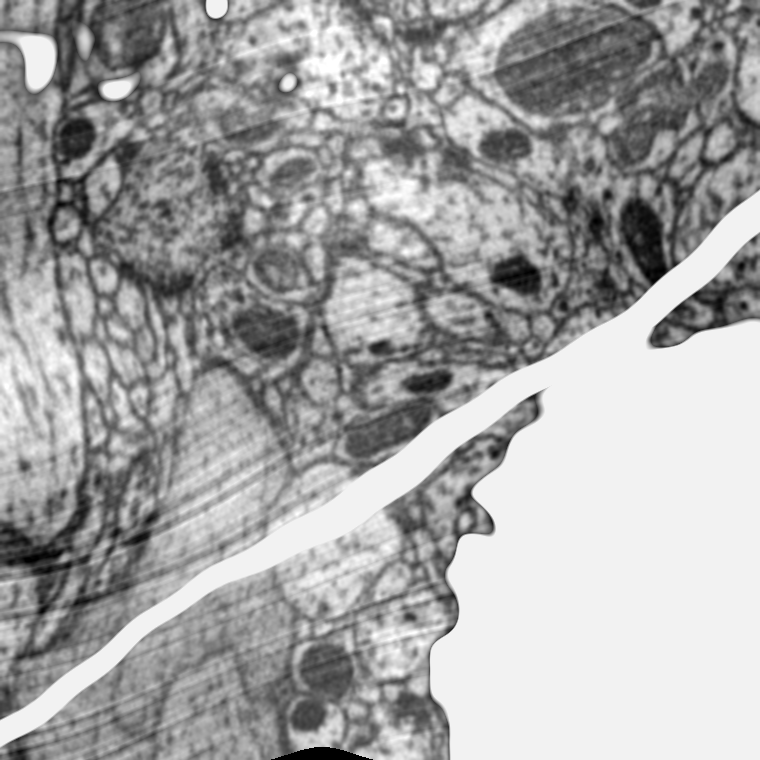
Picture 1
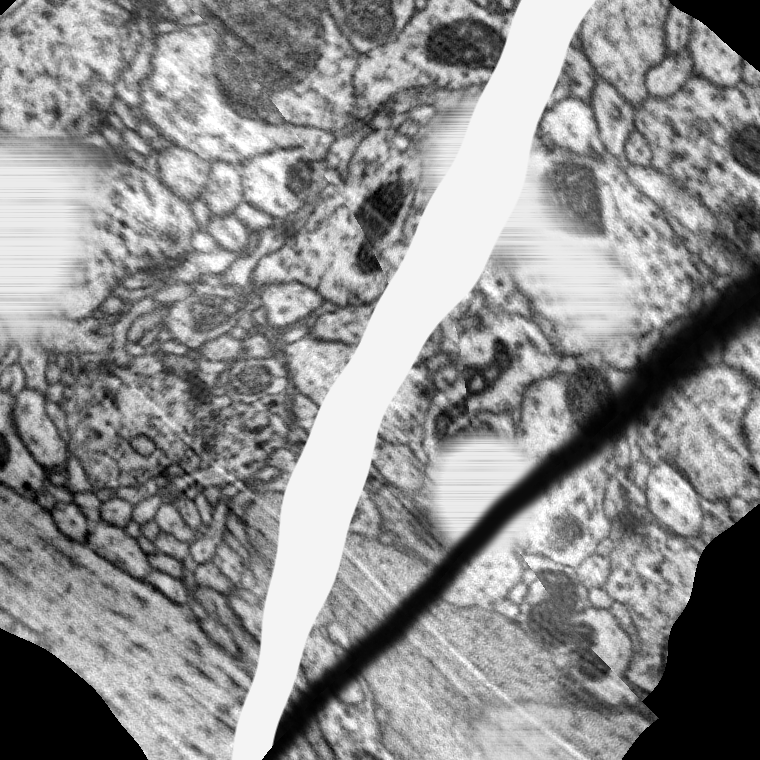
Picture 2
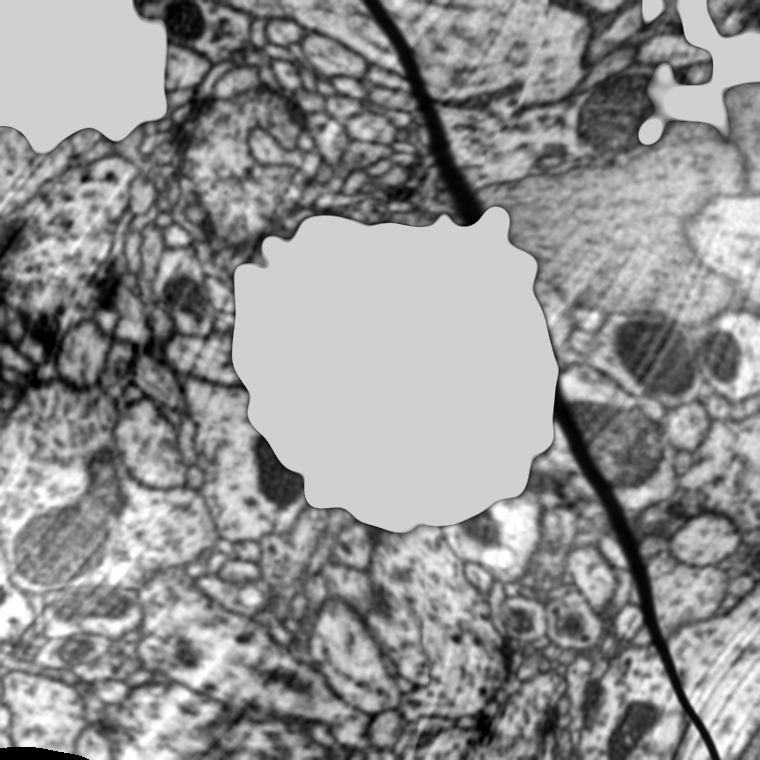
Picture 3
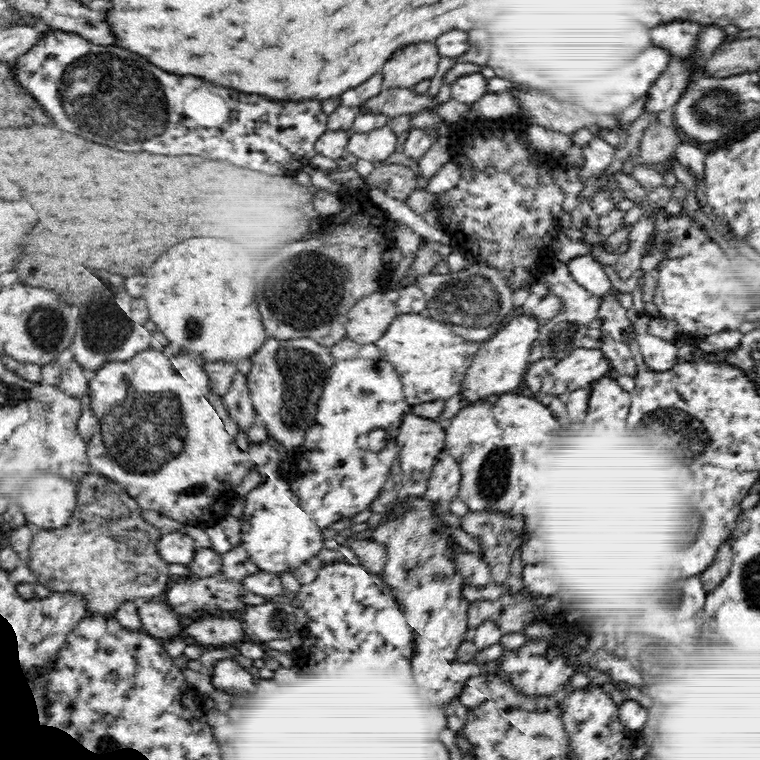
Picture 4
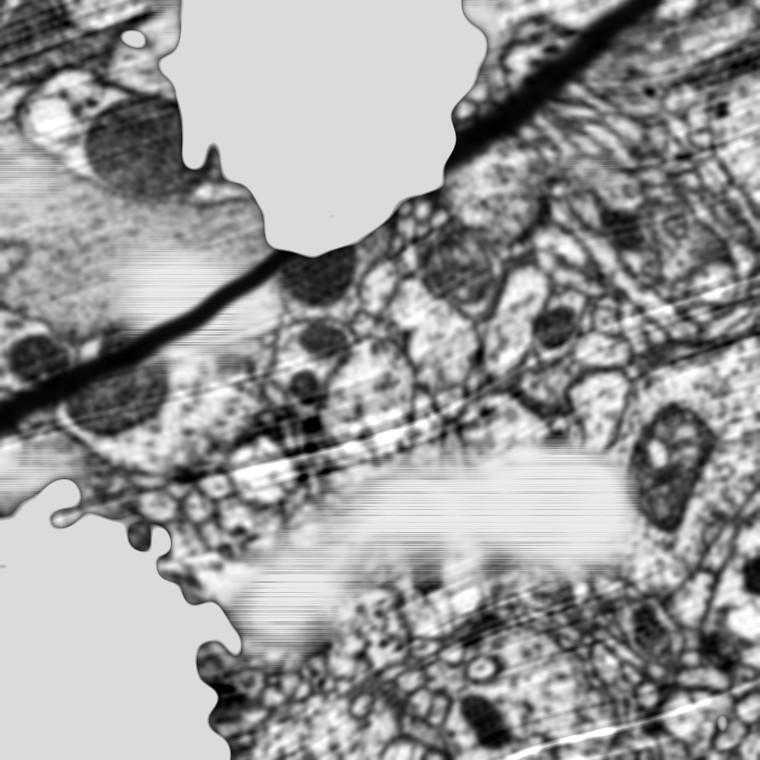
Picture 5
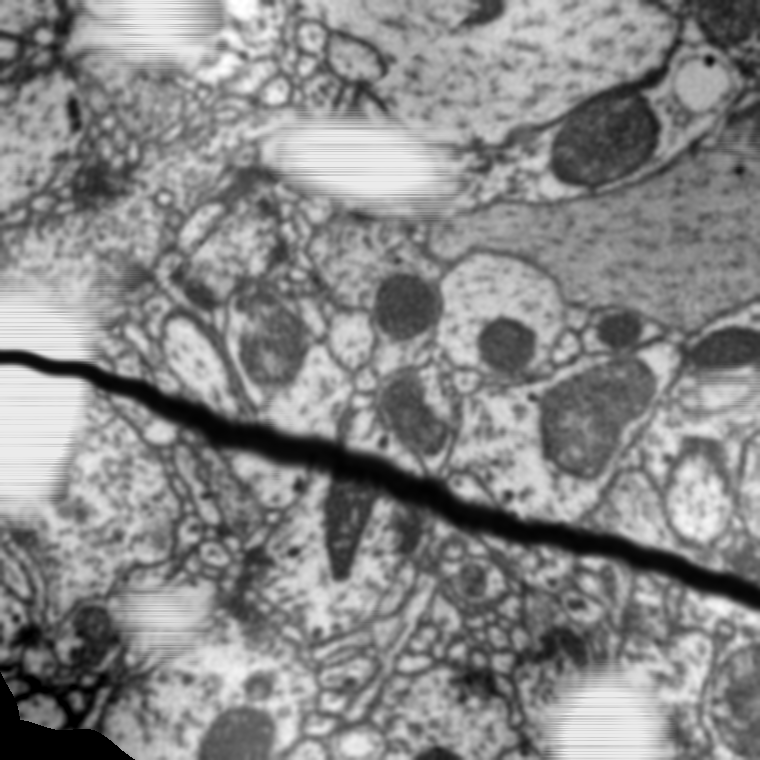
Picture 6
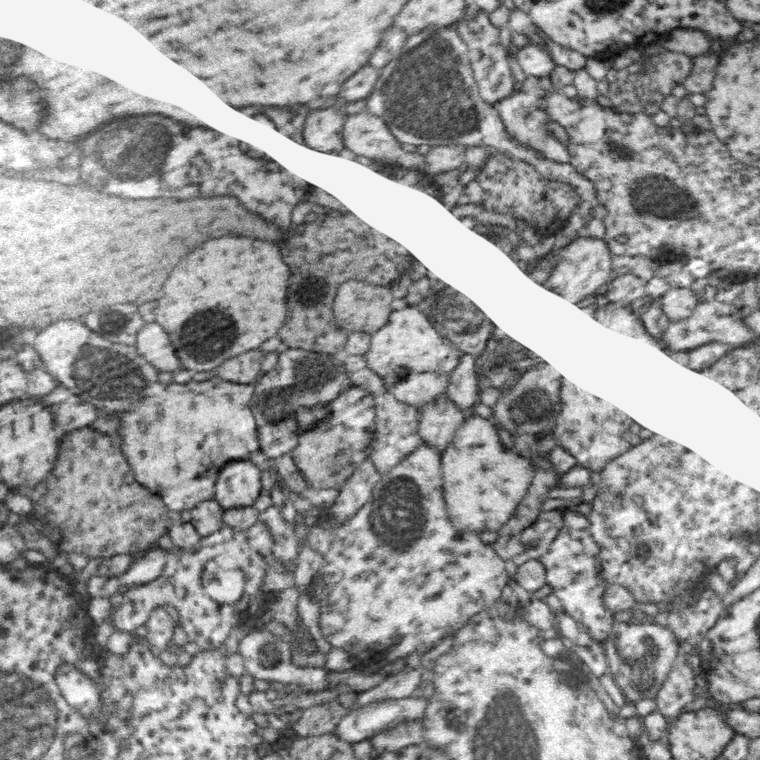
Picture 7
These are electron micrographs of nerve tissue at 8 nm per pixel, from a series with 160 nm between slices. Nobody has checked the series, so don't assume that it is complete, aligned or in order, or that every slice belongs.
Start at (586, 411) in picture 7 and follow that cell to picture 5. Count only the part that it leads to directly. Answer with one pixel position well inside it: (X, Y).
(600, 401)

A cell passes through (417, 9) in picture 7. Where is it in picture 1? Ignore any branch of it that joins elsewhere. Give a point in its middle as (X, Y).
(78, 292)

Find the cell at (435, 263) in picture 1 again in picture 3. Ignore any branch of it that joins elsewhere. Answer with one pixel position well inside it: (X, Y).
(219, 360)

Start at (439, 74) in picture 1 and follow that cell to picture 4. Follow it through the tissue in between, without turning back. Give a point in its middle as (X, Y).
(660, 356)

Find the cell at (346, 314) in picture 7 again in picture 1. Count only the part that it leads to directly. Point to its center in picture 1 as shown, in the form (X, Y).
(318, 378)

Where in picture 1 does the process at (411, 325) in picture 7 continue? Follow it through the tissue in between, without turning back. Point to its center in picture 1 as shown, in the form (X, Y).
(371, 311)

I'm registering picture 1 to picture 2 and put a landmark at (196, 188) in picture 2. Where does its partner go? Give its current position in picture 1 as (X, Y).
(407, 86)

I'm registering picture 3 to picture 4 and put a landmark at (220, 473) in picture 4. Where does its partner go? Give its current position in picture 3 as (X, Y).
(556, 450)

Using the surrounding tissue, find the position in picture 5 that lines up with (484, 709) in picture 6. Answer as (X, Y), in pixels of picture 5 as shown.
(294, 745)

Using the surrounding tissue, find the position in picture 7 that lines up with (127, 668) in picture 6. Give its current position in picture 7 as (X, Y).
(602, 694)

